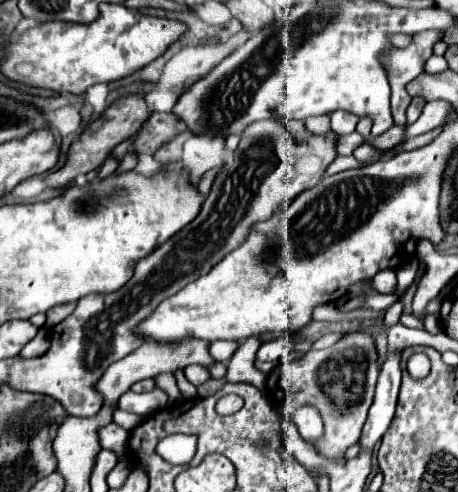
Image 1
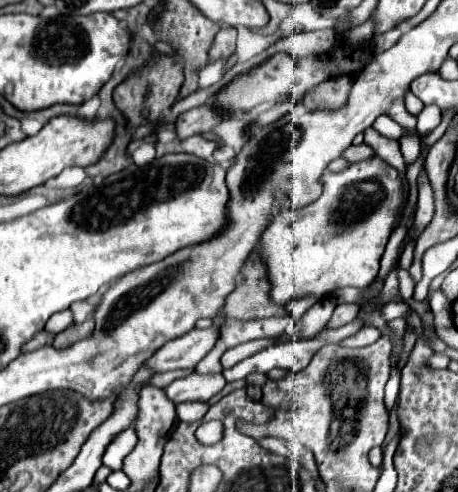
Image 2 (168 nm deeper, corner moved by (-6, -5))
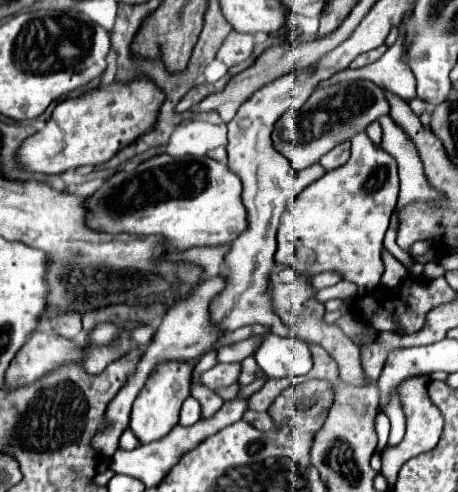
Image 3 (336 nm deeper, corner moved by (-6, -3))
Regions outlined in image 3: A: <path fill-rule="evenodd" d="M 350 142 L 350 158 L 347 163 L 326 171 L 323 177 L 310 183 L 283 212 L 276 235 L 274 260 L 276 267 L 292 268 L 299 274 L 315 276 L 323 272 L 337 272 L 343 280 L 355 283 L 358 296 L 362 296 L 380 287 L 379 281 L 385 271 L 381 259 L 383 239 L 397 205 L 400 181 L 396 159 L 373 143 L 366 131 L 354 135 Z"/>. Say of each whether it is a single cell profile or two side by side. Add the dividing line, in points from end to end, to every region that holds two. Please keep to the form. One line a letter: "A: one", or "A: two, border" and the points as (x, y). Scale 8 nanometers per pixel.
A: one

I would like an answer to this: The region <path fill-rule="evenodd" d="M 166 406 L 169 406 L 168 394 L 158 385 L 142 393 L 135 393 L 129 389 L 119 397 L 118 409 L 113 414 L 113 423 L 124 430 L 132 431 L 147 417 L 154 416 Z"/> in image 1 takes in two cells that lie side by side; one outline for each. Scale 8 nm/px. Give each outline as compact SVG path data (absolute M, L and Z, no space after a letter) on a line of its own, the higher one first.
M155 385L148 392L135 393L131 389L122 394L118 400L118 409L143 416L154 416L156 412L169 406L168 394L164 389Z
M120 409L115 410L113 414L113 423L128 431L134 430L134 428L140 426L145 420L146 418L143 416Z

